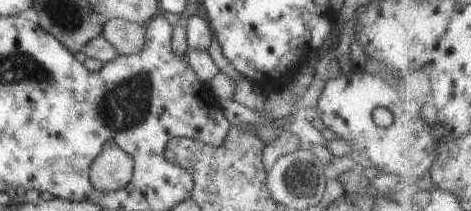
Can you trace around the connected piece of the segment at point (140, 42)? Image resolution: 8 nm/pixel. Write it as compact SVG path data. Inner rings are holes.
M112 18L103 25L101 36L116 48L118 55L128 56L144 50L146 30L147 24Z

